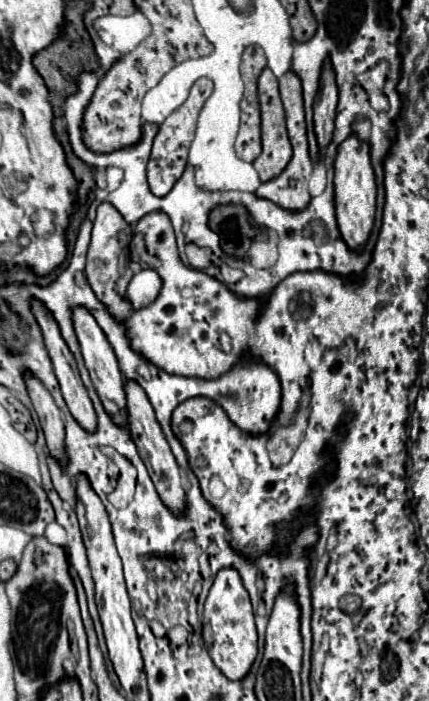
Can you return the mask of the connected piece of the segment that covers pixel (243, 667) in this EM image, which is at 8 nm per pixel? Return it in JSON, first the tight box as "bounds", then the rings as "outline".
{"bounds":[204,567,256,679],"outline":[[[228,567],[216,573],[214,585],[204,603],[204,621],[210,623],[214,631],[214,643],[210,647],[210,657],[214,665],[228,679],[242,679],[256,659],[256,625],[248,591],[242,585],[242,577],[236,569]]]}

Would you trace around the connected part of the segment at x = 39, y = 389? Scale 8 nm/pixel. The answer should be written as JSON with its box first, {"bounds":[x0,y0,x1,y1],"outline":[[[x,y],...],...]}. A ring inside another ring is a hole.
{"bounds":[24,369,64,461],"outline":[[[24,369],[24,381],[26,381],[26,389],[28,395],[32,399],[32,405],[38,413],[42,431],[46,435],[48,441],[48,451],[52,457],[64,461],[64,423],[60,419],[60,411],[50,395],[50,391],[42,385],[40,379],[36,379],[28,369]]]}

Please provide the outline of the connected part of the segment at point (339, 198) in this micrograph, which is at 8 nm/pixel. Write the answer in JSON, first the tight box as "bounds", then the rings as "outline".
{"bounds":[334,133,376,251],"outline":[[[356,133],[338,145],[338,155],[334,161],[334,187],[336,187],[336,219],[342,239],[350,249],[360,251],[368,241],[374,209],[376,209],[376,177],[370,163],[370,145],[362,141]]]}

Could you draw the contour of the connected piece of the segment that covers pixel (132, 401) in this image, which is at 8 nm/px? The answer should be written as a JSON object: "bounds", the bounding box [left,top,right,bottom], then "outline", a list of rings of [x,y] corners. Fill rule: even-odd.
{"bounds":[124,379,184,511],"outline":[[[132,379],[124,381],[124,393],[126,393],[126,409],[128,409],[128,425],[132,439],[138,447],[138,453],[142,455],[142,461],[146,463],[146,469],[150,471],[150,477],[158,489],[158,495],[162,495],[162,501],[172,509],[172,511],[182,511],[184,507],[184,489],[180,483],[180,467],[170,451],[170,445],[162,433],[162,427],[154,415],[154,409],[148,401],[146,391]]]}

